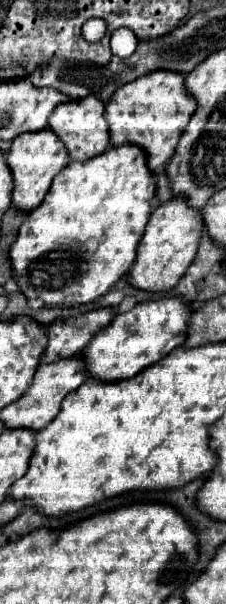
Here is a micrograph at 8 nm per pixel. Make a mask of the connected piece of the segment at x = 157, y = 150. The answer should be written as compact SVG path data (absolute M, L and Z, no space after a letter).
M154 70L126 86L120 86L106 104L106 120L110 124L112 144L122 146L130 142L142 146L148 152L148 166L152 170L164 166L174 156L178 140L198 104L188 96L184 78L184 74L172 70Z

